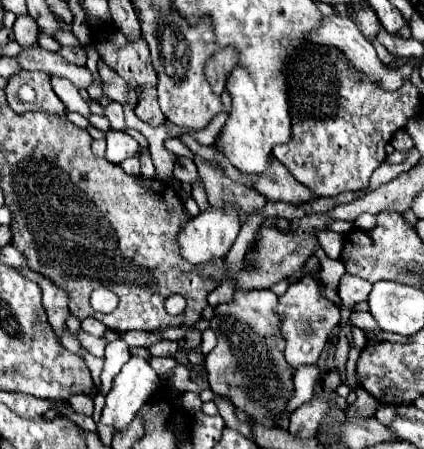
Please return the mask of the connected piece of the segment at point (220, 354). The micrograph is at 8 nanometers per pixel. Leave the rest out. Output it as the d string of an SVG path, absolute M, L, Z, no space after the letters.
M235 290L233 300L215 306L215 314L209 320L209 328L217 336L217 346L207 354L205 368L209 372L209 384L215 394L225 394L231 402L247 412L255 424L277 426L273 422L285 410L287 400L293 396L293 368L287 364L283 356L283 336L279 334L279 318L275 314L277 296L271 290Z

